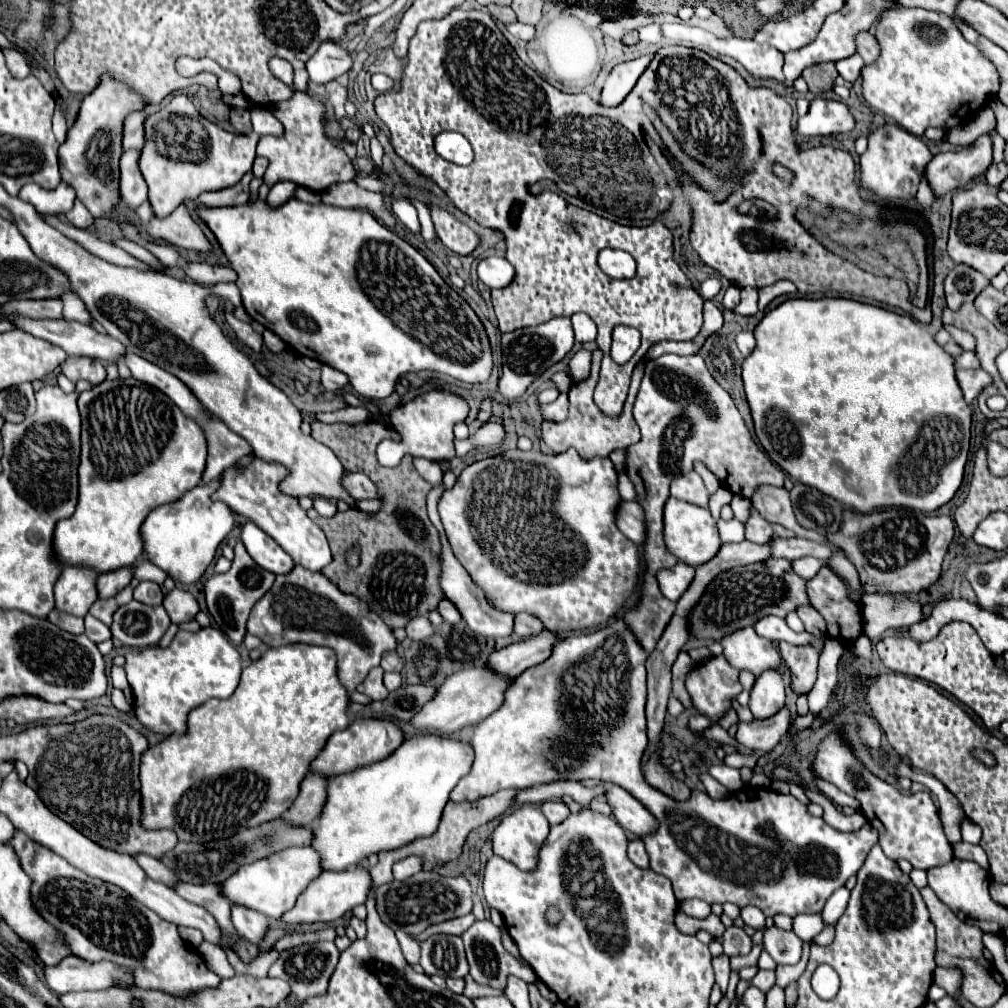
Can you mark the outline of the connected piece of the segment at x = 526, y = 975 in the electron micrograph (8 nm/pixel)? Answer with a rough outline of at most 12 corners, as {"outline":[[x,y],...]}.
{"outline":[[476,921],[462,935],[470,975],[494,989],[534,971],[502,945],[502,927]]}

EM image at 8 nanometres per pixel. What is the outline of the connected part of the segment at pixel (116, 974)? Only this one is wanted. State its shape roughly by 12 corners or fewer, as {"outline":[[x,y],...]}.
{"outline":[[64,957],[44,965],[50,991],[96,991],[132,985],[128,969]]}

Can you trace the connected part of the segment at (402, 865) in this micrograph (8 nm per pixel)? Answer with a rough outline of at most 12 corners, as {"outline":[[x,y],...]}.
{"outline":[[420,857],[394,863],[394,879],[404,881],[422,869]]}

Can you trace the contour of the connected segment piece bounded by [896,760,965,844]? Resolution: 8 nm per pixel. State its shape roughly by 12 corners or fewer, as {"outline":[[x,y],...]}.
{"outline":[[902,760],[898,777],[926,785],[938,797],[940,821],[951,844],[961,841],[965,813],[936,777],[917,774]]}

